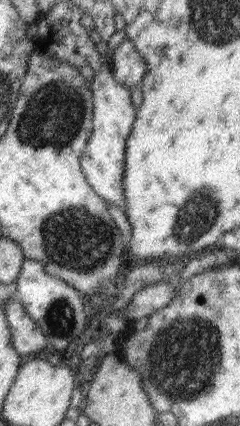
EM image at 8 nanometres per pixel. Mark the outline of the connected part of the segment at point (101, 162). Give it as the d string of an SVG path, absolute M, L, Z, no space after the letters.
M103 64L100 70L94 73L93 81L90 84L94 107L93 131L91 131L91 139L87 143L87 149L83 150L83 155L81 155L81 170L83 170L86 180L99 197L113 204L114 207L119 207L122 211L125 211L125 194L123 194L122 186L123 173L125 173L125 155L127 155L127 139L131 135L132 123L135 121L137 109L132 104L130 91L114 78L112 70L111 64Z

